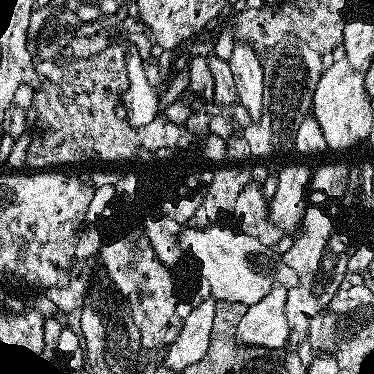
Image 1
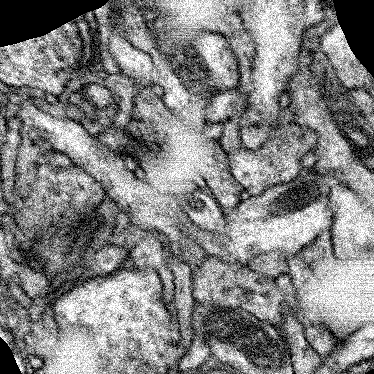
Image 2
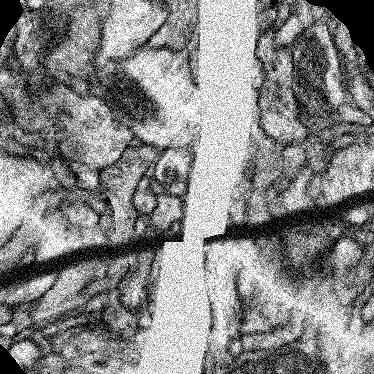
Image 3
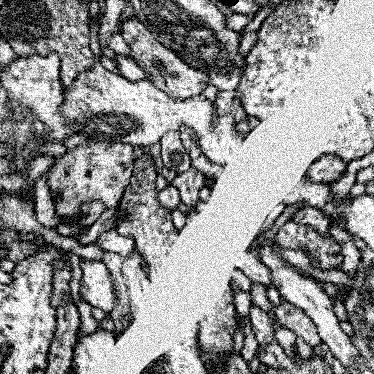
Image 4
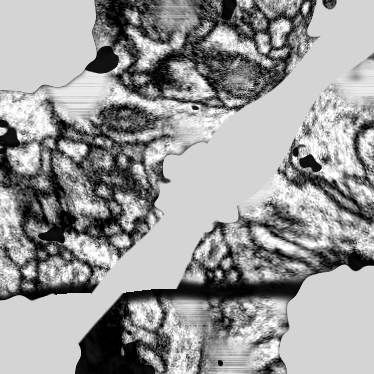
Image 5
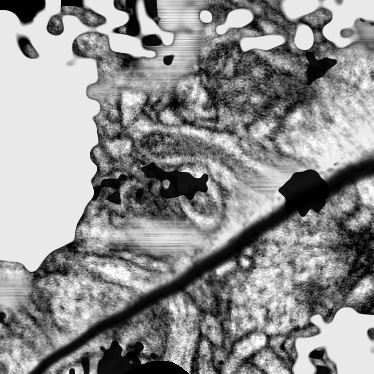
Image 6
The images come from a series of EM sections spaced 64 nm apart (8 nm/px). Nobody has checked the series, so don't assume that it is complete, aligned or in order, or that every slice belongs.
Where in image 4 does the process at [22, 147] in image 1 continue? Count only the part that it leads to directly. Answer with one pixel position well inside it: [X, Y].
[365, 176]

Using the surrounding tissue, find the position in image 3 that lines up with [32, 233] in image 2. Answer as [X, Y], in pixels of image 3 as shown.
[296, 285]

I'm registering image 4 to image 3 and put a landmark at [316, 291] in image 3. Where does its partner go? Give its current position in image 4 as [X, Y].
[359, 211]

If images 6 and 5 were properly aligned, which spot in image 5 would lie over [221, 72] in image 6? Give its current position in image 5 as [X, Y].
[226, 70]

